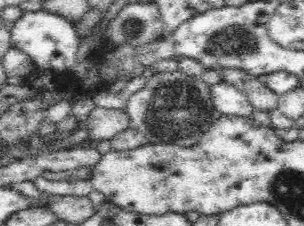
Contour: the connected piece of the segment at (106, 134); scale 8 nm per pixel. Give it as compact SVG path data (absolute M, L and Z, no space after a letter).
M95 106L83 119L81 127L90 131L94 140L112 140L119 132L130 128L130 117L123 109L114 110Z

